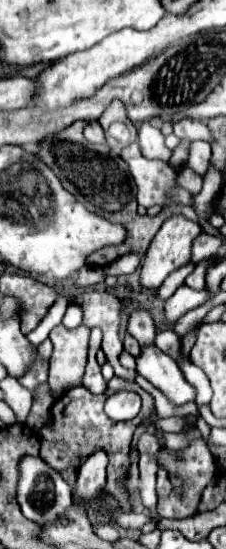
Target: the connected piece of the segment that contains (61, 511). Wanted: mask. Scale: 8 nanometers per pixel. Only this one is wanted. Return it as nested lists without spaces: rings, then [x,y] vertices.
[[[24,457],[20,465],[20,483],[18,483],[18,503],[26,519],[38,523],[38,525],[48,525],[66,515],[66,511],[72,505],[70,497],[70,487],[68,483],[60,477],[58,471],[54,471],[50,465],[46,465],[40,457]]]

